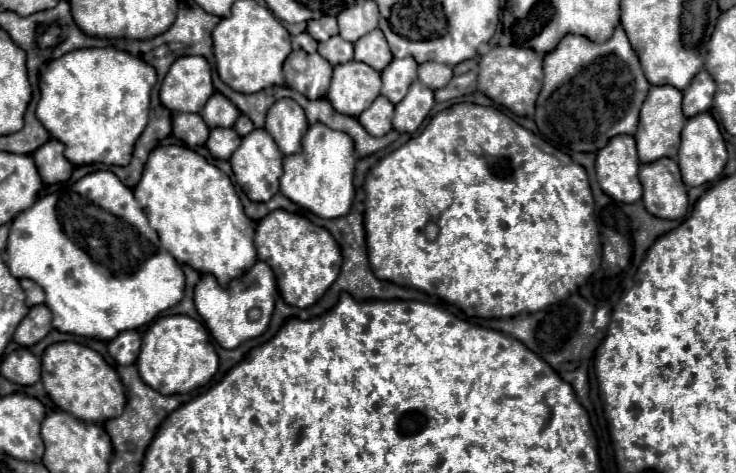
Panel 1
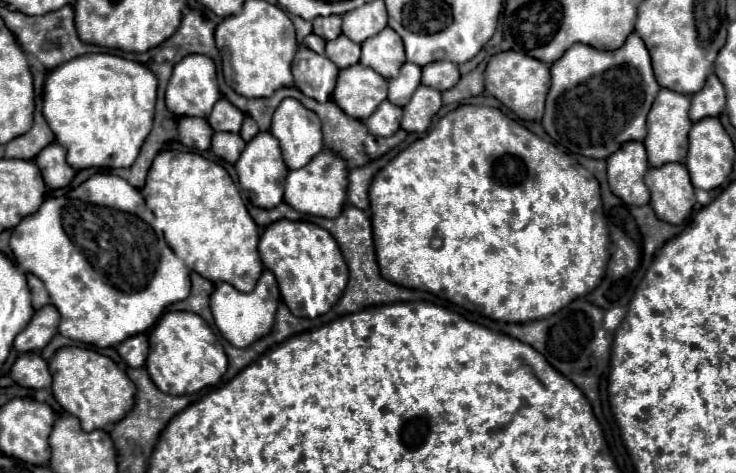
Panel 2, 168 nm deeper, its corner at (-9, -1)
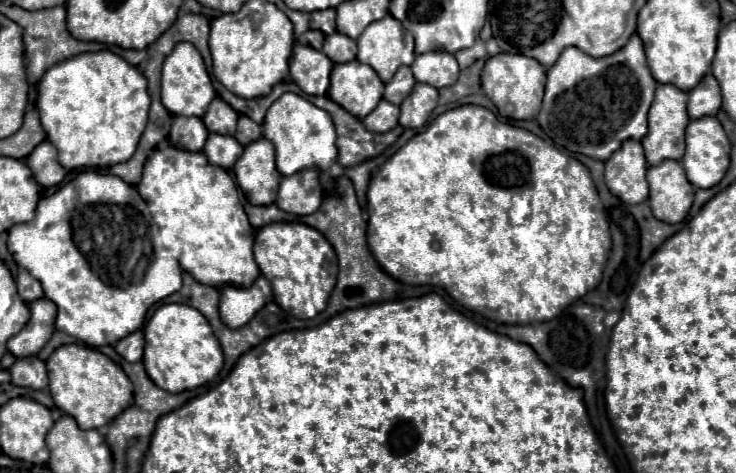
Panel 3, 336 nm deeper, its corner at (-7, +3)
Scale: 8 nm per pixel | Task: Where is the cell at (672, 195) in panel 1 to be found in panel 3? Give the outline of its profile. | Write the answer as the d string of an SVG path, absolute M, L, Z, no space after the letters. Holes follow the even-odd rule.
M665 160L659 166L649 166L647 182L653 216L667 224L681 222L687 216L695 196L695 188L687 180L681 162Z

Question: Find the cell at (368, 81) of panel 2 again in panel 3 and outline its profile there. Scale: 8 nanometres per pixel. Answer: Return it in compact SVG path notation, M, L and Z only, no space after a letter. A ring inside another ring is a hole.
M353 60L333 66L327 94L333 102L349 110L349 114L363 120L383 98L383 88L385 84L371 66Z

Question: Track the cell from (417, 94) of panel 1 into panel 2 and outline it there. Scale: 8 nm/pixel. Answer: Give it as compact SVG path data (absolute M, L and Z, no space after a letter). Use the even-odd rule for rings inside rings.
M419 86L409 100L407 106L403 106L403 118L401 118L401 128L407 132L425 132L431 124L431 118L439 112L441 108L441 92L429 86Z

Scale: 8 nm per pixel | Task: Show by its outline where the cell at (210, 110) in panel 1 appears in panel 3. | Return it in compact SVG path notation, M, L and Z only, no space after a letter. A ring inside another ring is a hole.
M215 98L209 104L207 114L203 116L203 122L207 126L209 132L217 132L217 134L235 134L235 126L237 126L237 118L239 114L221 98Z

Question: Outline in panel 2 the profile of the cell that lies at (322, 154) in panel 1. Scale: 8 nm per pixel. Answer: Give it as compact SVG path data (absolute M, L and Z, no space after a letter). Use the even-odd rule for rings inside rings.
M323 150L323 154L317 154L307 166L303 166L303 170L291 170L287 174L283 198L297 212L337 218L347 202L347 164L331 150Z

